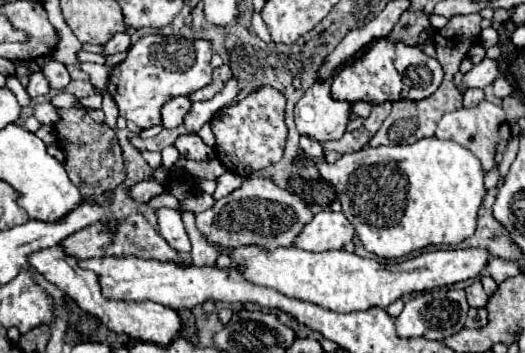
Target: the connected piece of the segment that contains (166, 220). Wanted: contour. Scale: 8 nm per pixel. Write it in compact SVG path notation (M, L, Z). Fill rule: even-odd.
M159 208L157 218L159 218L159 234L169 242L171 248L187 254L191 250L191 242L183 228L181 214L171 208Z

